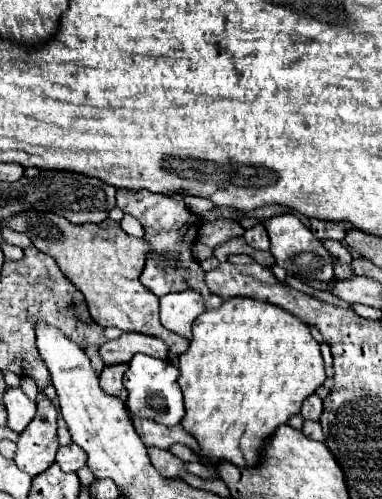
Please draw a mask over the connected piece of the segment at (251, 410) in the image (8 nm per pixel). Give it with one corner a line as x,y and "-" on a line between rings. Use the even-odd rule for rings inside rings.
230,298
224,300
218,310
206,310
196,318
192,332
194,338
190,340
190,348
178,356
178,384
186,406
180,426
196,438
196,454
208,468
216,468
218,462
230,462
244,468
258,466
266,440
272,438
278,426
288,424
288,420
300,412
302,402
324,384
326,370
320,344
312,338
310,328
296,316
252,298

